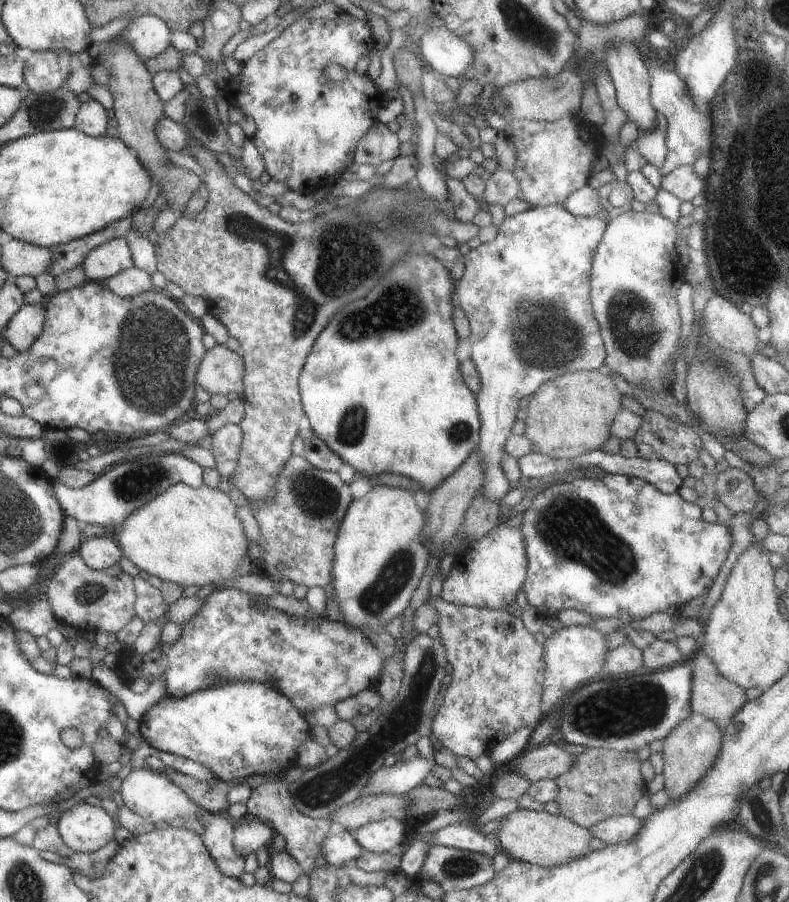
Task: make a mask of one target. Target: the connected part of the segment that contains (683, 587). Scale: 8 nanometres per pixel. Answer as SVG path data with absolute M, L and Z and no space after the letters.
M606 473L599 479L589 479L581 477L571 482L552 483L542 489L530 503L530 506L523 513L521 531L524 535L525 555L527 558L527 577L522 590L527 596L530 606L536 608L537 614L544 619L556 617L562 609L576 609L590 613L597 618L618 618L619 616L629 618L646 618L655 612L664 611L668 606L685 606L695 596L706 595L707 588L712 586L718 576L722 564L728 556L732 539L728 528L719 524L706 523L702 521L702 508L692 502L682 499L678 492L663 493L655 486L646 482L643 478L631 477L628 475Z

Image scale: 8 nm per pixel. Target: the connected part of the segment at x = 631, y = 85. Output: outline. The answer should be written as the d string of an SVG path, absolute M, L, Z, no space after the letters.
M626 44L607 49L605 53L605 64L610 80L615 86L615 97L618 108L626 116L626 122L635 123L638 132L656 129L656 111L649 99L649 72L644 64L644 57L640 54L637 46Z

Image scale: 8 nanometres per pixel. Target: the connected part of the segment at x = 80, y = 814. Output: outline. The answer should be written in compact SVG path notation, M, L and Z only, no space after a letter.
M80 803L74 809L65 812L56 822L56 828L64 844L74 853L93 853L114 841L114 830L119 825L116 817L108 814L102 807Z

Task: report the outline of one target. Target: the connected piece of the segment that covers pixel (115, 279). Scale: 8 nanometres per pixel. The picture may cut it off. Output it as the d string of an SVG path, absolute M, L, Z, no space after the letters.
M132 266L107 278L103 284L118 296L131 297L155 287L151 282L151 275L145 270Z

